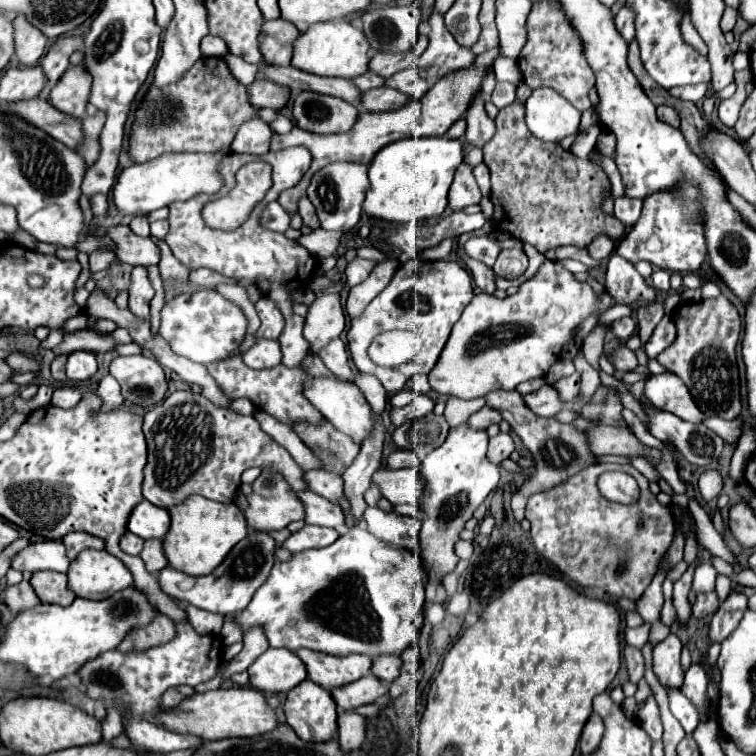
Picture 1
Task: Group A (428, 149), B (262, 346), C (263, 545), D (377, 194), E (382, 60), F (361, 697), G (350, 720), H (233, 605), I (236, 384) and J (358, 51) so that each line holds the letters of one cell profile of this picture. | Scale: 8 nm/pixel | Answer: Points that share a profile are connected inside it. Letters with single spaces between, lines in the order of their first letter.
A D
B
C H
E
F
G
I
J

